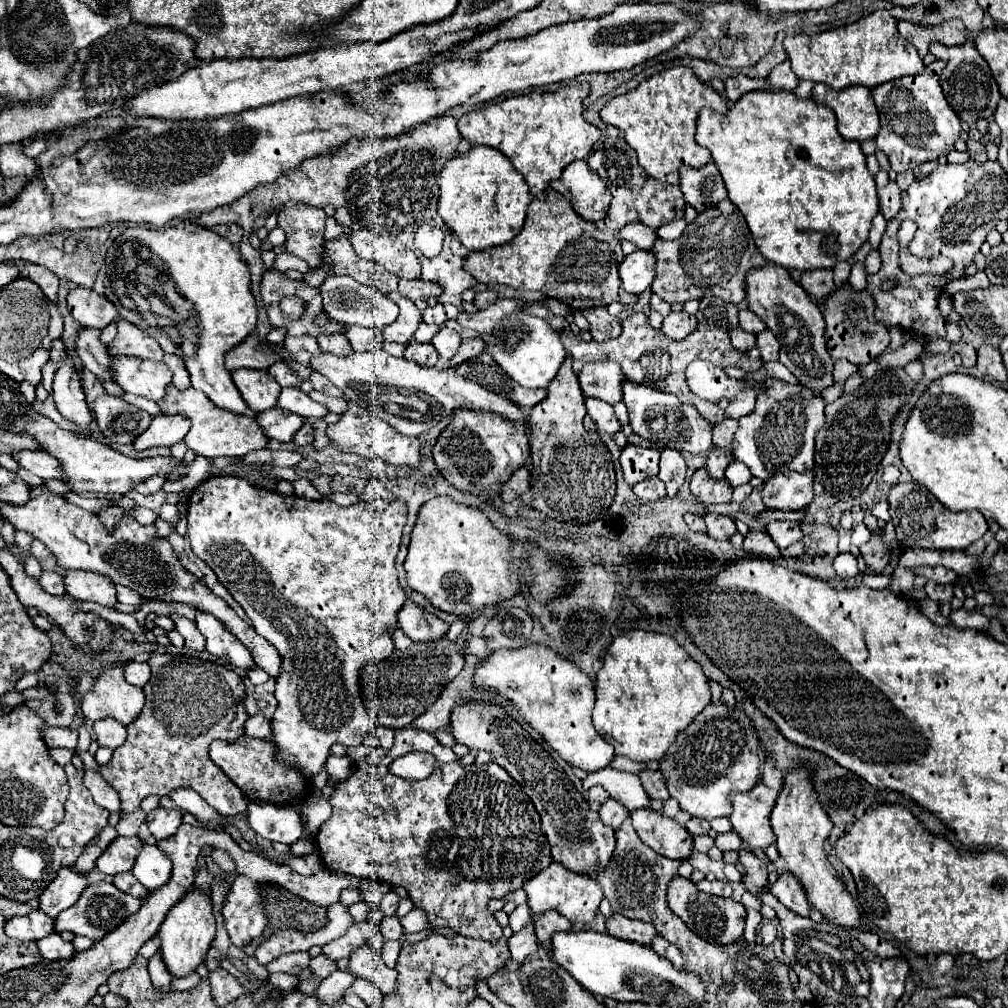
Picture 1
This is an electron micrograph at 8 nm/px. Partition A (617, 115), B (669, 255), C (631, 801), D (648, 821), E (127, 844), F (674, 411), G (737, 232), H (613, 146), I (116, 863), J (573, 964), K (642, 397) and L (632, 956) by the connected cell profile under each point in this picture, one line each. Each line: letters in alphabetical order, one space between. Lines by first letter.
A
B G
C
D
E I
F K
H
J L

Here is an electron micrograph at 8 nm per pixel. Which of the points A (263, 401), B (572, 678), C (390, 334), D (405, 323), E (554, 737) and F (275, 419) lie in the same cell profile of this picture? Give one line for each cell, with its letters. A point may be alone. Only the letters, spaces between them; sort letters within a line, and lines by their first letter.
A
B E
C D
F

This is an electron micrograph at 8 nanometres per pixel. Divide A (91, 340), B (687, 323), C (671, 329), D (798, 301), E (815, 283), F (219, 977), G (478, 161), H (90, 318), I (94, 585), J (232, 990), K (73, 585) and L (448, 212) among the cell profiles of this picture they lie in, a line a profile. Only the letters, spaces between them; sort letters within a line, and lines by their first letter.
A
B C
D
E
F J
G L
H
I K

